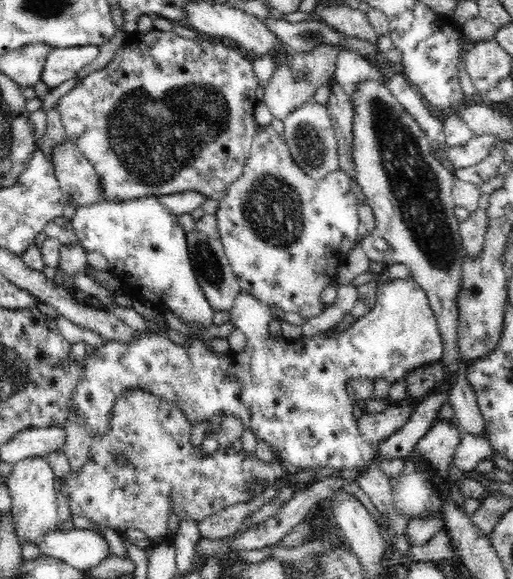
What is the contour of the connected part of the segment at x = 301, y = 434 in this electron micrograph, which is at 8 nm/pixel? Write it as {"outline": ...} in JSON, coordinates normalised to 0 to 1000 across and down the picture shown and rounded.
{"outline":[[[801,478],[791,480],[789,484],[762,484],[750,482],[739,489],[735,496],[735,504],[731,506],[731,528],[721,539],[713,541],[708,547],[692,549],[690,556],[673,570],[655,575],[653,579],[637,580],[635,573],[622,575],[608,584],[587,584],[561,587],[550,580],[542,584],[530,584],[522,580],[520,566],[524,565],[524,554],[530,551],[526,542],[526,530],[522,527],[511,525],[503,516],[495,516],[491,508],[472,501],[470,508],[464,508],[464,513],[458,516],[456,525],[448,535],[448,551],[454,556],[458,566],[468,568],[481,585],[481,596],[466,608],[448,604],[441,611],[421,611],[407,604],[405,599],[390,585],[384,585],[378,579],[370,577],[368,594],[355,596],[339,592],[331,584],[324,582],[316,570],[294,573],[269,573],[269,580],[253,591],[253,594],[238,594],[236,591],[222,591],[218,587],[203,587],[201,596],[195,601],[177,603],[175,610],[164,622],[164,649],[156,653],[156,663],[148,667],[148,674],[140,677],[140,691],[136,691],[136,708],[144,706],[148,713],[156,713],[162,720],[162,732],[170,736],[175,743],[175,751],[179,756],[195,753],[199,748],[211,746],[214,732],[214,710],[222,701],[226,689],[238,677],[246,677],[253,672],[277,670],[285,675],[292,675],[339,699],[347,699],[355,706],[355,715],[363,717],[365,725],[372,727],[372,734],[378,736],[384,731],[411,724],[411,718],[417,715],[429,715],[441,722],[441,717],[456,717],[462,722],[472,725],[478,743],[487,743],[497,750],[499,758],[511,758],[519,765],[526,767],[538,791],[546,796],[565,798],[581,808],[659,808],[663,810],[690,810],[694,813],[694,829],[692,832],[700,836],[702,843],[717,853],[721,864],[725,864],[729,874],[737,879],[741,888],[747,888],[758,905],[768,914],[770,927],[766,929],[766,940],[762,941],[766,950],[776,950],[780,957],[786,957],[788,964],[795,962],[795,953],[803,946],[803,938],[795,934],[795,924],[791,924],[791,908],[795,908],[795,893],[791,889],[780,889],[768,876],[768,862],[764,862],[764,843],[768,836],[776,832],[776,826],[784,822],[784,812],[788,812],[788,793],[764,793],[752,794],[735,794],[735,781],[731,779],[731,769],[713,763],[706,755],[702,743],[698,741],[698,725],[692,718],[686,717],[688,691],[682,689],[680,680],[676,679],[676,660],[682,655],[692,655],[694,651],[706,651],[713,655],[733,656],[733,653],[750,653],[752,660],[758,660],[762,665],[774,656],[789,656],[789,649],[809,636],[821,634],[823,630],[842,629],[860,622],[865,615],[865,592],[862,591],[862,582],[858,577],[858,565],[854,565],[854,554],[850,553],[850,544],[842,539],[842,530],[834,520],[830,504],[819,497],[819,494],[803,482]]]}

